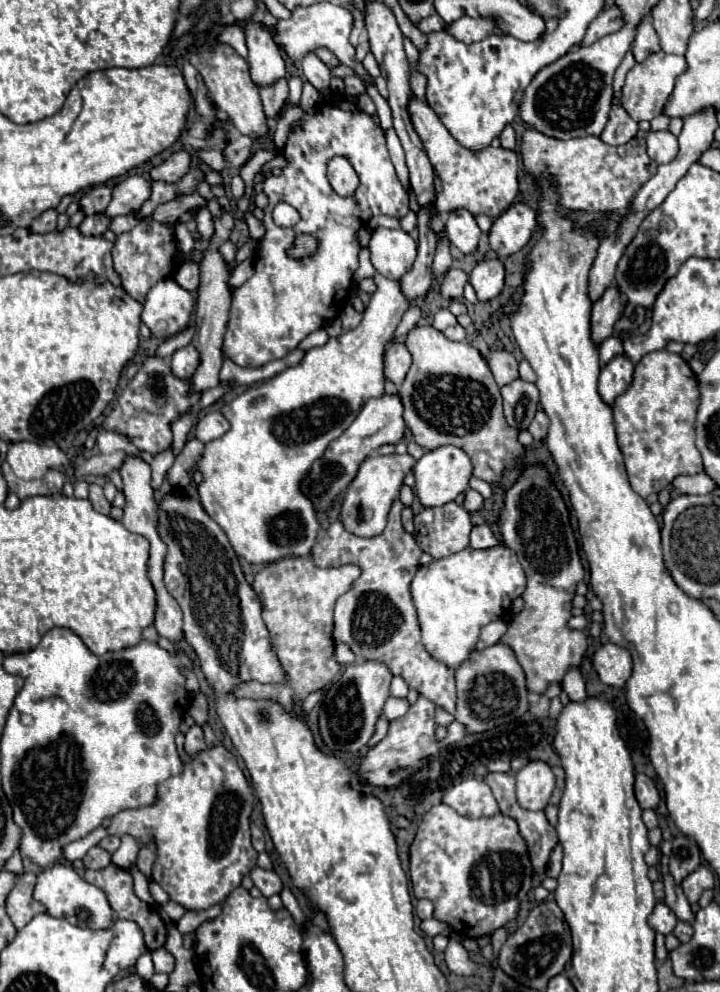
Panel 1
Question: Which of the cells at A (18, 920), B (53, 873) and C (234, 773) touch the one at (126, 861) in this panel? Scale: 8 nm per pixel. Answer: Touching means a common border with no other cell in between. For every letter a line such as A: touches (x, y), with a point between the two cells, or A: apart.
A: apart
B: apart
C: touches (132, 838)

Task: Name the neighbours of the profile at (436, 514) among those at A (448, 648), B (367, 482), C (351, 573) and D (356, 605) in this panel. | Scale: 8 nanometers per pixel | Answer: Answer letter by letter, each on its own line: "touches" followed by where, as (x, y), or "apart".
A: touches (452, 554)
B: apart
C: apart
D: touches (417, 542)

